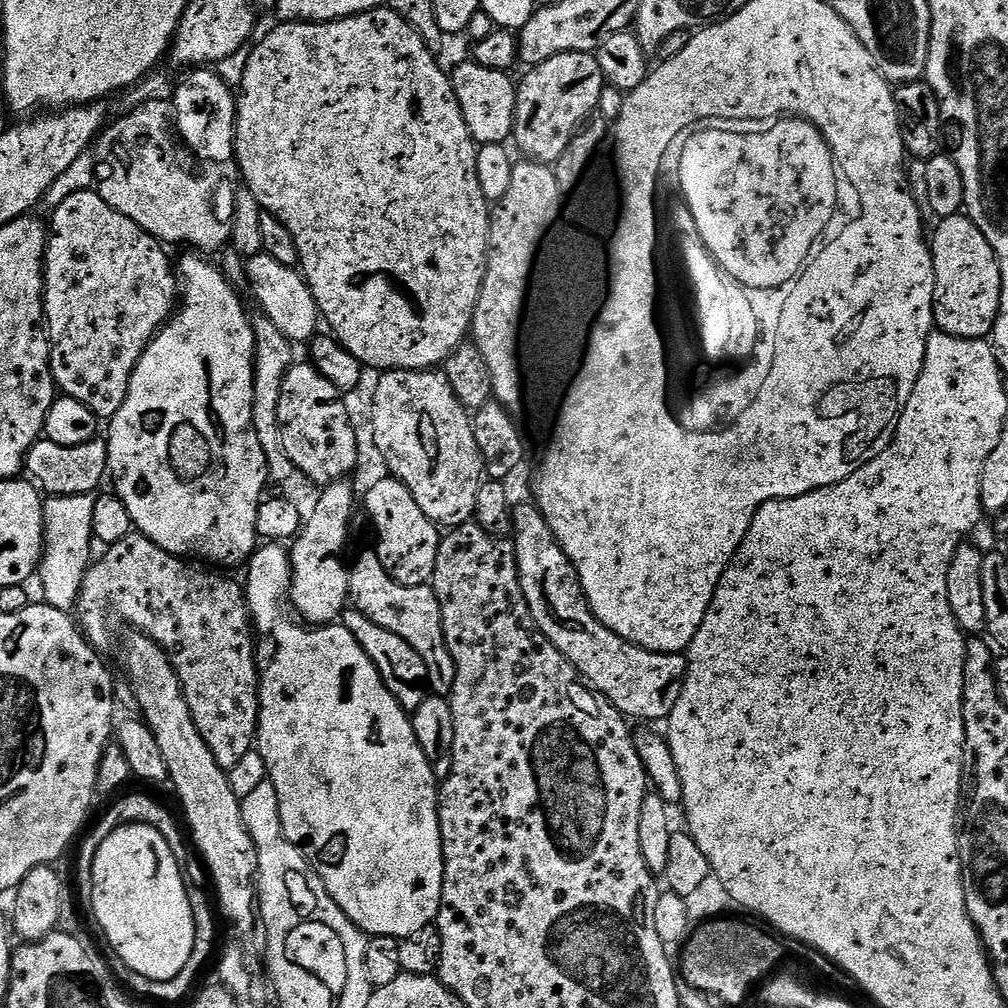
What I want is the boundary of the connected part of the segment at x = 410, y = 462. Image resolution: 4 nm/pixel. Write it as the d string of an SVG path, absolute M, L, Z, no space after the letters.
M443 371L383 373L378 392L374 395L373 424L375 441L382 450L389 473L402 481L410 494L414 494L414 502L422 506L422 514L426 514L426 518L433 520L441 529L451 530L475 517L476 499L486 476L486 465L474 438L469 409L458 402Z

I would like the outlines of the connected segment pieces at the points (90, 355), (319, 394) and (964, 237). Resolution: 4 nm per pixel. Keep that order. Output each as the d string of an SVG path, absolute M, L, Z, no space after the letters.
M89 190L70 194L51 213L50 231L48 233L48 248L44 251L44 319L46 321L46 331L48 339L52 345L52 377L56 380L56 387L63 395L74 398L78 402L86 405L90 411L98 418L111 418L118 414L122 402L126 402L128 397L128 387L130 378L134 374L134 366L142 358L146 346L155 338L156 333L168 323L178 304L178 276L174 271L174 264L168 261L165 245L154 239L146 230L142 230L126 214L114 210L100 197L99 191Z
M310 362L293 363L282 382L278 401L280 441L290 458L293 469L319 486L327 486L351 477L356 469L358 444L354 428L339 388L326 382Z
M968 215L946 216L937 224L940 225L937 226L936 233L933 236L931 233L930 236L936 279L932 303L936 315L935 327L963 340L991 337L1002 298L1000 259L994 254L990 242L986 242L986 234L978 230Z

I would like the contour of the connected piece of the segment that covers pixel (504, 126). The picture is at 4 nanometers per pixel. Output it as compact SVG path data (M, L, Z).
M475 62L467 63L450 72L452 89L458 98L458 106L462 106L462 118L466 118L466 126L477 145L504 144L511 137L514 126L517 85L514 80L512 84L508 72L483 68Z

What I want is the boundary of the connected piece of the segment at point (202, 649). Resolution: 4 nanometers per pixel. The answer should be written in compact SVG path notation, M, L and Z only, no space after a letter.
M139 534L107 545L105 552L108 553L101 560L99 557L84 575L80 596L76 599L74 612L84 639L95 641L96 620L109 612L125 620L129 629L144 633L155 644L162 646L178 674L194 726L198 726L198 734L202 734L206 746L210 746L218 766L225 770L238 767L251 752L253 755L256 728L260 725L260 669L256 663L254 625L245 585L223 576L228 575L223 571L170 554L154 546L150 538Z

